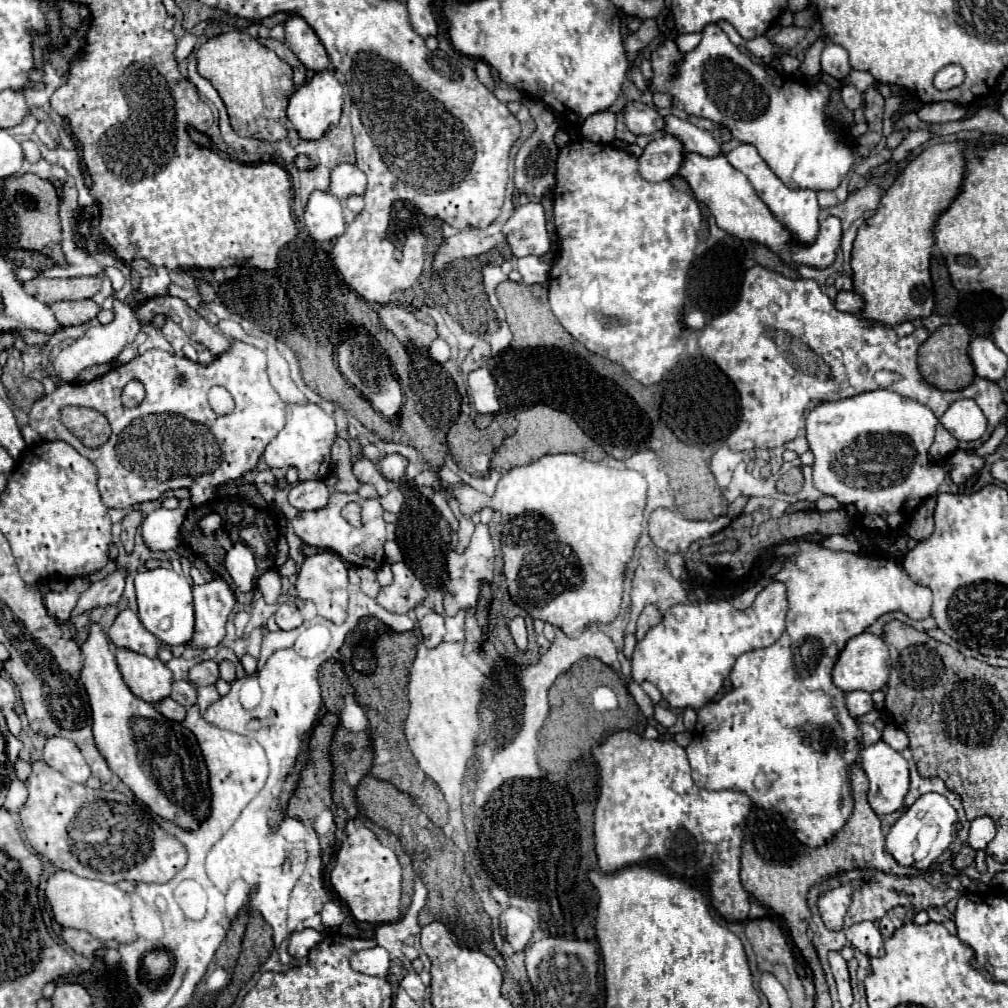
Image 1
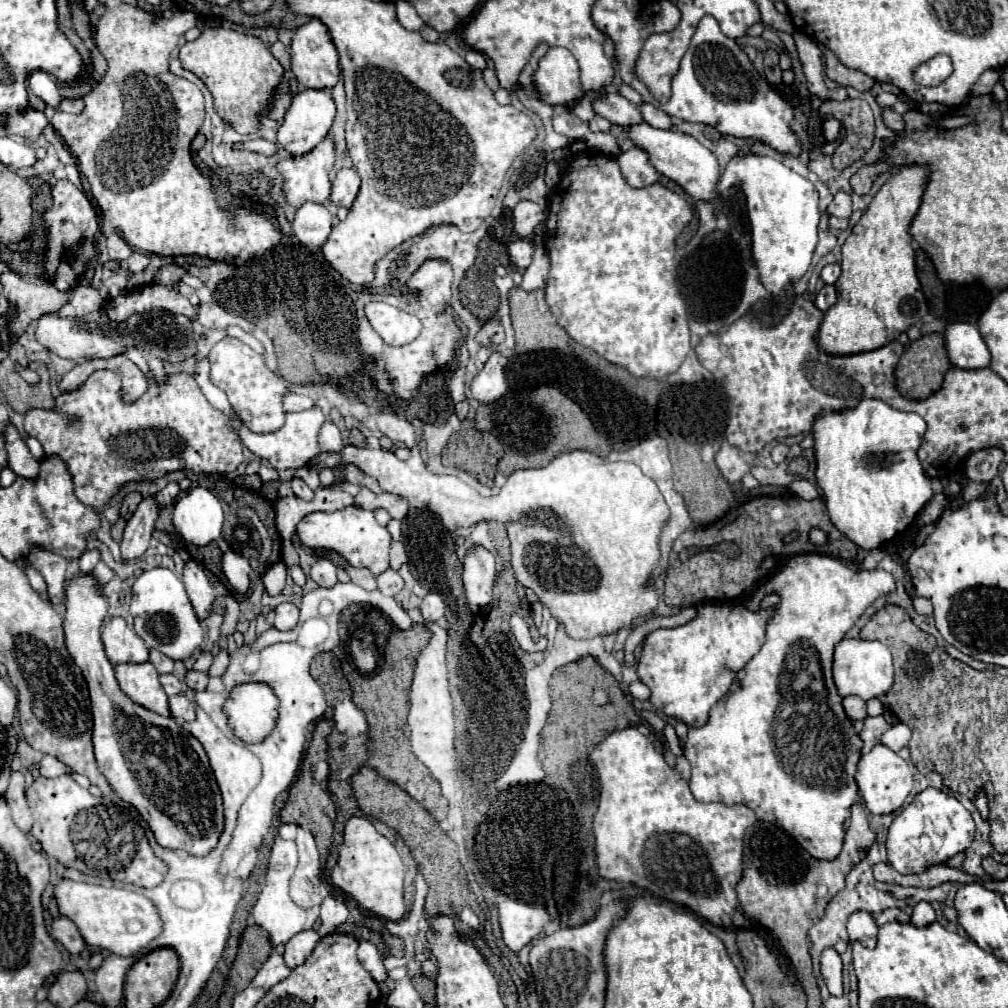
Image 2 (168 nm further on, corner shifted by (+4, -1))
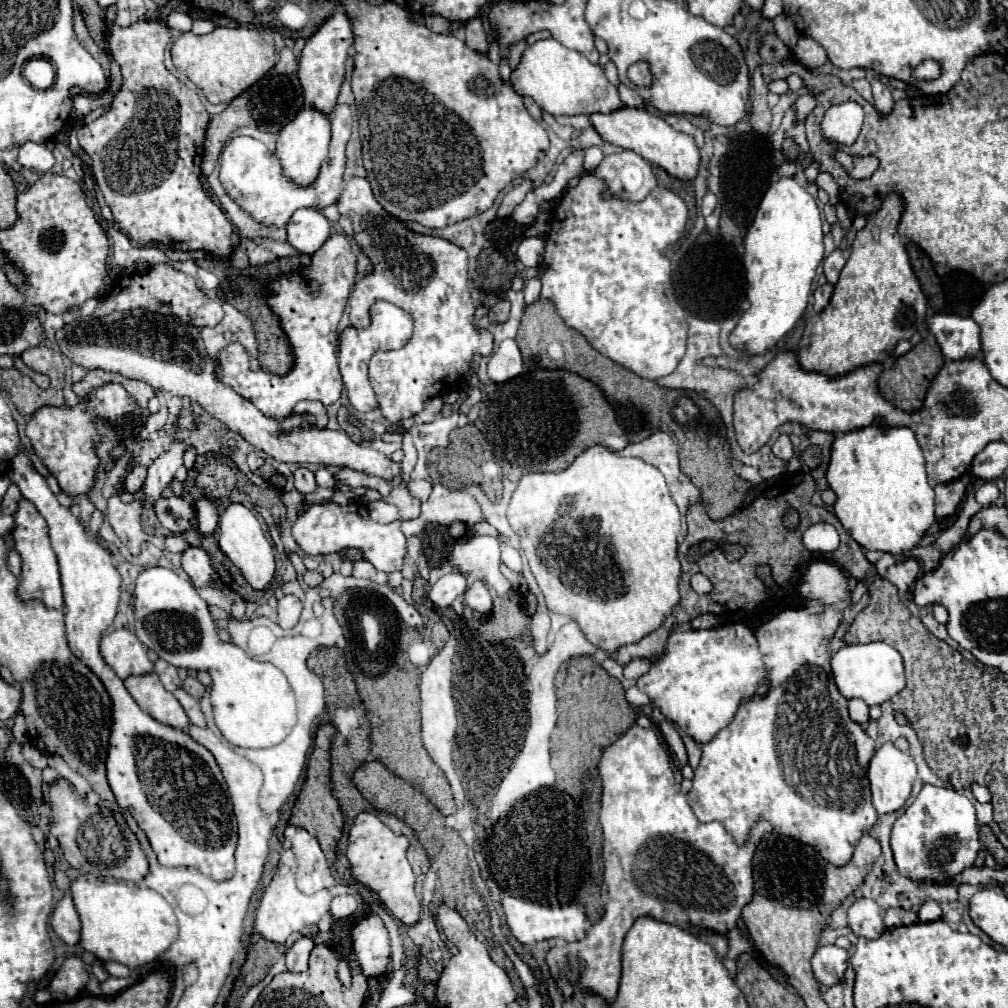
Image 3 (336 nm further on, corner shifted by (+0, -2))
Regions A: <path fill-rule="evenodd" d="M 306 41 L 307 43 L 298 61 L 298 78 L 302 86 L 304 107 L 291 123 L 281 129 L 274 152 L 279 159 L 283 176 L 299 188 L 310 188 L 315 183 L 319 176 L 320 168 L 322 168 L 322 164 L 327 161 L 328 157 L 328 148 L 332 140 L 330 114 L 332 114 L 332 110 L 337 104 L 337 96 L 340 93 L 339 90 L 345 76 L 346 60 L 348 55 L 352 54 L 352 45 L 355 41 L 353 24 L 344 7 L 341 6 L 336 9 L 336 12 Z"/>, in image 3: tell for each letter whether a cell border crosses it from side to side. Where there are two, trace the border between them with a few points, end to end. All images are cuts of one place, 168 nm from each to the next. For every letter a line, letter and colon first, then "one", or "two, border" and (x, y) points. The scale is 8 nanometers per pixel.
A: two, border (304, 107), (313, 107), (329, 117)

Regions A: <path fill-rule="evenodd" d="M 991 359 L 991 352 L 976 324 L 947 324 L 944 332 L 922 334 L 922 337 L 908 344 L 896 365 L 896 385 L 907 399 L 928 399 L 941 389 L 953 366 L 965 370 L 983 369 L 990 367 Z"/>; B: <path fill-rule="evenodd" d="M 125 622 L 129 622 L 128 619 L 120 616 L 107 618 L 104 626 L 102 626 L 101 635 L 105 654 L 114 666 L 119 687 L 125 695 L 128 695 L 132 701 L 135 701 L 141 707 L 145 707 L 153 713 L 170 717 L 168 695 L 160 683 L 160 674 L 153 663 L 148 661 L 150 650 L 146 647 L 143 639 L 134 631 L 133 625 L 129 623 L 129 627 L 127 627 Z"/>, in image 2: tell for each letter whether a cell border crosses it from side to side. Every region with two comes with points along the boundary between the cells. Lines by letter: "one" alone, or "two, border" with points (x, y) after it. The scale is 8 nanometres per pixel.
A: two, border (944, 332), (948, 359), (954, 365)
B: two, border (147, 660), (144, 662), (118, 662), (114, 666)

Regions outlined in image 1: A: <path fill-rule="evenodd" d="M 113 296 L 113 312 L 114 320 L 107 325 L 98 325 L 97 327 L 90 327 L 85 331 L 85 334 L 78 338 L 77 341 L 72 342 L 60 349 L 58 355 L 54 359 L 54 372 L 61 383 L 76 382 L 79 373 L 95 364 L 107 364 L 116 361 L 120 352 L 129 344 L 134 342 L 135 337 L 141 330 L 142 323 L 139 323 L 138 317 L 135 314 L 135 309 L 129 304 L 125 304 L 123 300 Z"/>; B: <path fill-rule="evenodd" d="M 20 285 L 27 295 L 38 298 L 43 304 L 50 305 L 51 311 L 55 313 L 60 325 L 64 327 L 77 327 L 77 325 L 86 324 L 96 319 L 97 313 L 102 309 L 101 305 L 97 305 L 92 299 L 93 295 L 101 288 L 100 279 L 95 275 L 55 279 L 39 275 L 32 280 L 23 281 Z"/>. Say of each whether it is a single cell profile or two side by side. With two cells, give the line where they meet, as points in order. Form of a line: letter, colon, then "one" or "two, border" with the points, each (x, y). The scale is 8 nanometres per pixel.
A: one
B: two, border (91, 299), (87, 297), (84, 299), (60, 300), (50, 305)

